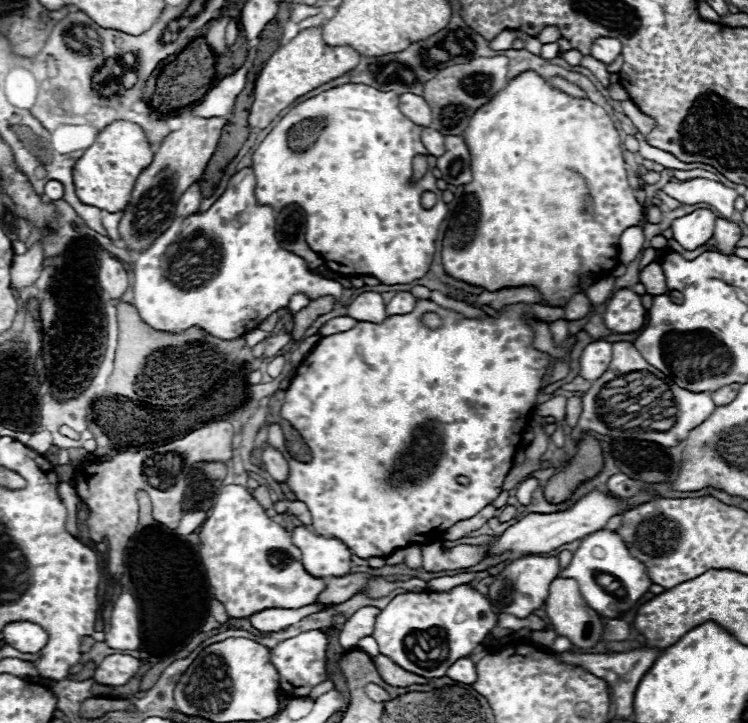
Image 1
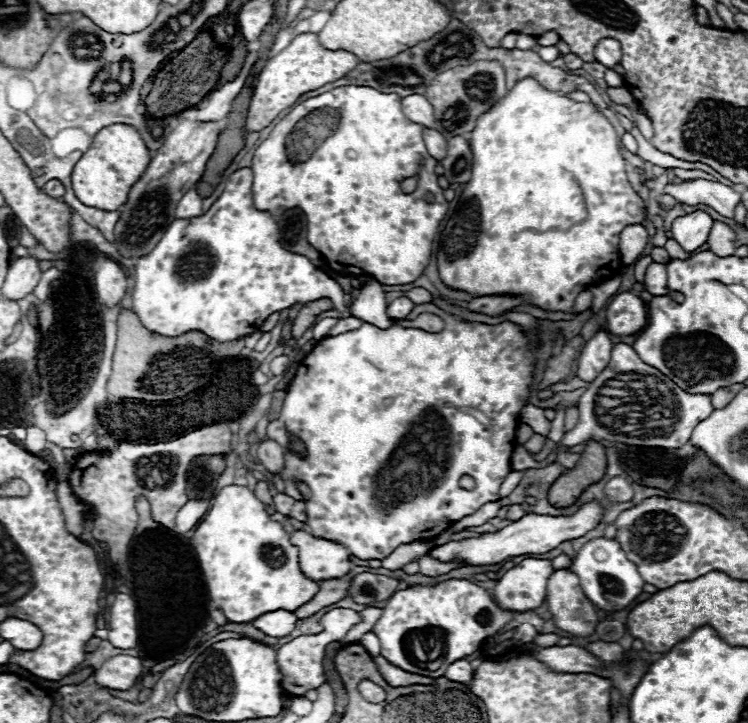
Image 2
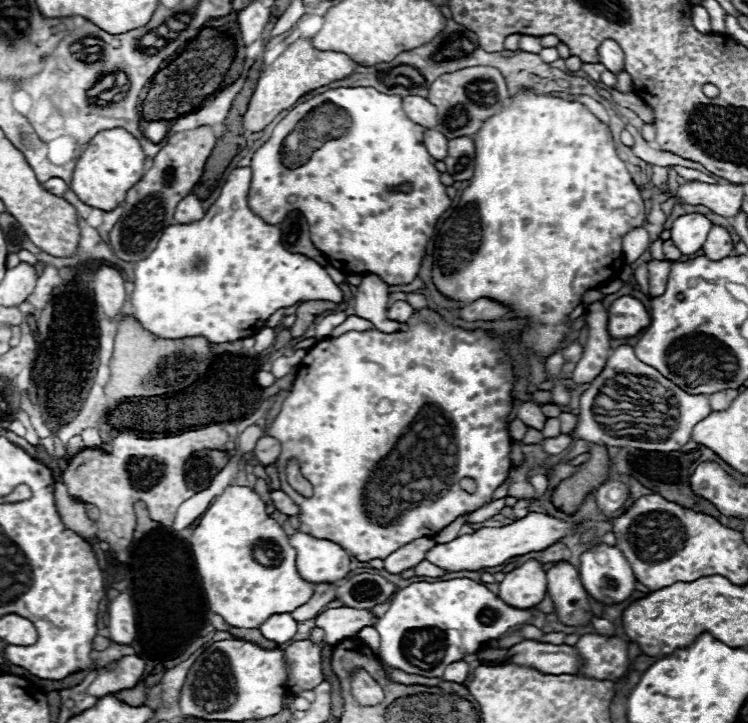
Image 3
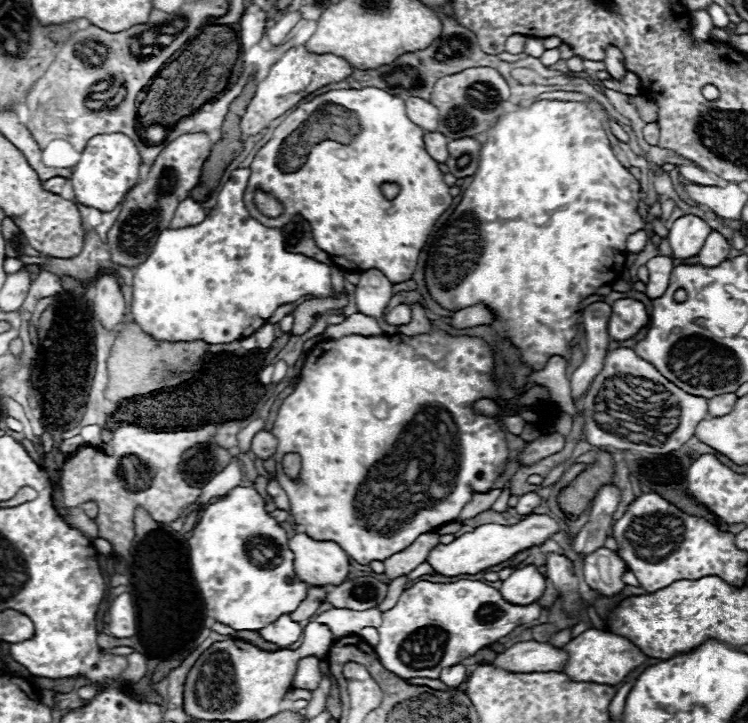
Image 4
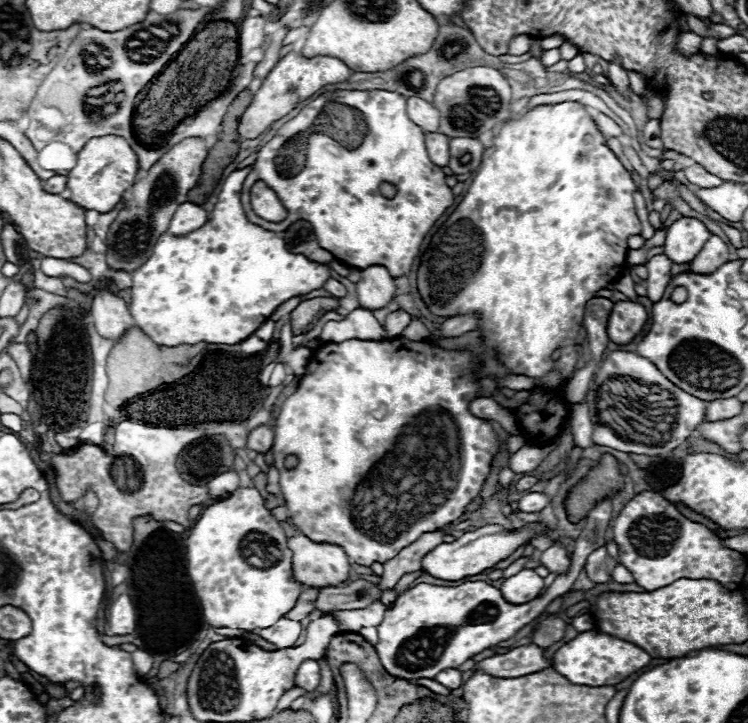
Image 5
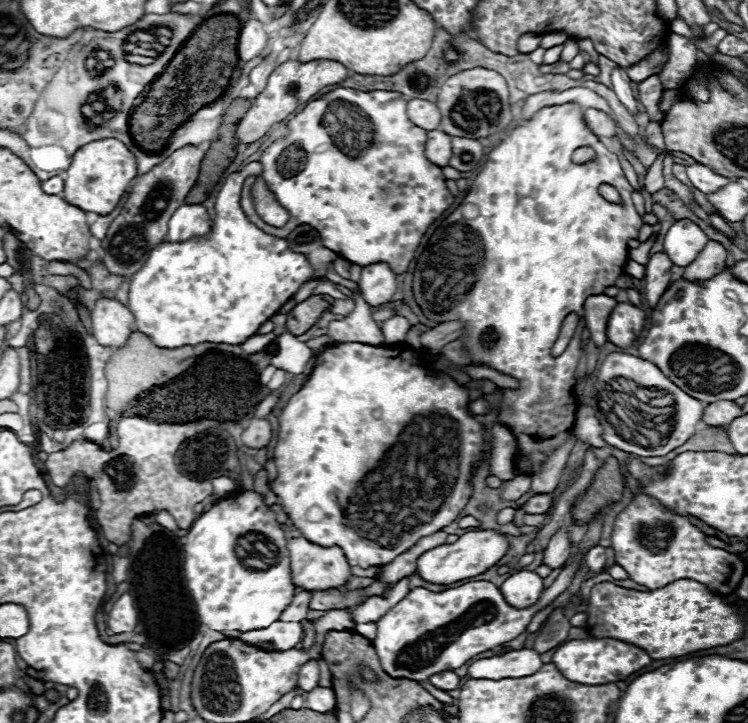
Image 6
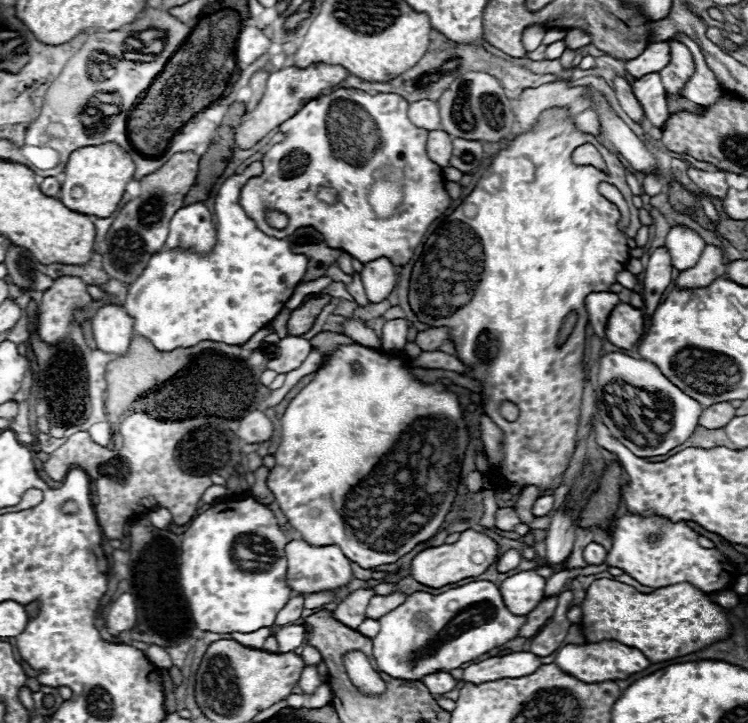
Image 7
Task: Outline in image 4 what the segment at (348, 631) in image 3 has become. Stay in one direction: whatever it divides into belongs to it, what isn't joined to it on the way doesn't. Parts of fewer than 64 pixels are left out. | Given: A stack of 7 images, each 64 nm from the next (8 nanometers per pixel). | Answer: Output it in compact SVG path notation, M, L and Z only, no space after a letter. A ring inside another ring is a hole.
M378 606L368 610L348 610L348 608L330 608L318 615L315 621L328 624L334 638L342 638L348 634L358 634L366 626L378 628L382 622L382 612Z

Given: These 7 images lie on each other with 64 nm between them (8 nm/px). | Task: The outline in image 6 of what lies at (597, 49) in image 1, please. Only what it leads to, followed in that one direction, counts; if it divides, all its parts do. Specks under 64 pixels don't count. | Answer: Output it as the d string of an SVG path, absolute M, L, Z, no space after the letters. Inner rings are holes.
M622 68L612 70L612 90L616 92L622 106L634 116L638 112L638 102L636 102L634 92L632 92L632 82L630 82L630 78L626 76L626 72Z

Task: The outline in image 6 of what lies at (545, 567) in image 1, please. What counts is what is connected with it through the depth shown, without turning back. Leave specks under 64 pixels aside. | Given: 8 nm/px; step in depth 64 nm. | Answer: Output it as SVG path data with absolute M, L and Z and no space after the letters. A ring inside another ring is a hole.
M520 570L512 574L508 580L504 580L500 588L508 604L514 604L514 608L528 608L542 594L544 582L536 572Z

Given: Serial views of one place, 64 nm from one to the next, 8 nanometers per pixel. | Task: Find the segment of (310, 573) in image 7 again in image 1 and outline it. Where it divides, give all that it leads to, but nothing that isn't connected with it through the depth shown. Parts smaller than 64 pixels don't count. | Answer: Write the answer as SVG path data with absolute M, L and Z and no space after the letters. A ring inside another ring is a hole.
M298 526L292 532L292 544L302 550L302 564L310 576L344 576L350 572L350 550L336 538L324 538Z

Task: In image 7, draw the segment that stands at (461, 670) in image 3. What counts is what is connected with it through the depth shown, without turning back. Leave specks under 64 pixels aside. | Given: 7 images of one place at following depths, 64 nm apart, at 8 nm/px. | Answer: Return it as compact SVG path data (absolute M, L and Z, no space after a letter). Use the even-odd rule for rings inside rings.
M434 672L430 676L424 676L422 678L422 684L428 688L430 694L434 696L442 696L446 692L450 692L454 686L456 686L458 680L454 680L448 672Z

